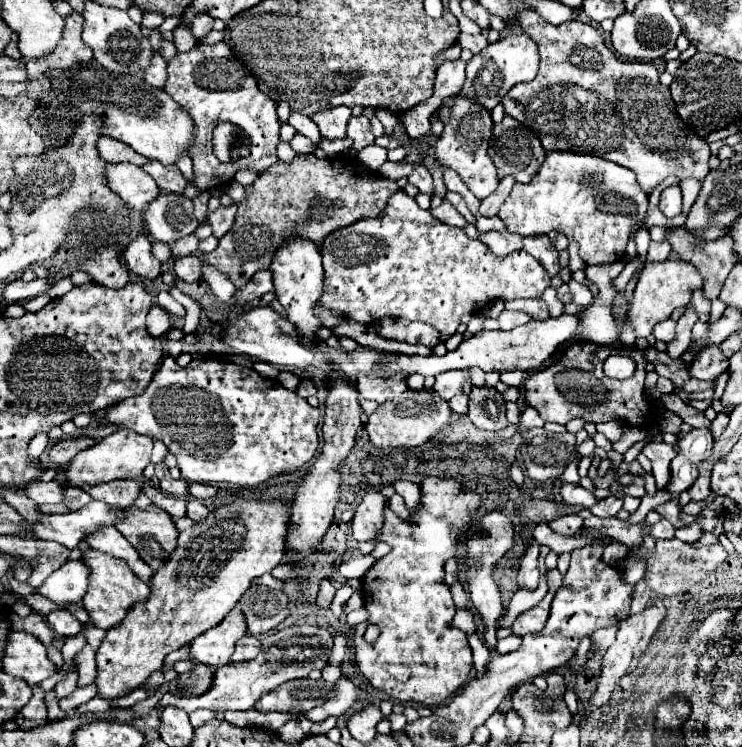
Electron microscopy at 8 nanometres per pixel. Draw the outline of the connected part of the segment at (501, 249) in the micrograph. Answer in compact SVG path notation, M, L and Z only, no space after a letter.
M489 231L481 233L481 241L495 253L495 255L509 255L513 251L523 249L523 237L513 235L509 231Z

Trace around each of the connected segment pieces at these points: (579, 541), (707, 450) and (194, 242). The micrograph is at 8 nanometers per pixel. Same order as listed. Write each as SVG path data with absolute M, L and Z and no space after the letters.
M539 523L539 525L533 529L533 537L535 537L541 545L549 547L549 549L555 551L555 553L565 553L565 551L579 549L579 547L583 547L583 545L587 545L587 543L593 543L593 539L595 539L595 537L591 537L591 535L581 535L581 533L579 533L579 535L571 535L571 537L559 535L559 533L551 531L547 523Z
M691 429L679 435L679 455L671 461L671 483L667 483L669 493L681 493L693 485L691 477L697 477L697 465L711 455L713 437L709 429Z
M187 235L187 237L183 237L183 239L177 239L177 241L171 245L173 257L191 255L191 253L197 251L197 245L199 245L199 237L195 237L195 235Z

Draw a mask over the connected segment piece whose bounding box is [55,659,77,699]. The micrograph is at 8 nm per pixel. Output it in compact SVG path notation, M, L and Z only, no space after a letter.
M75 659L71 661L71 667L65 675L65 679L61 679L57 685L55 685L55 691L57 691L57 697L67 697L69 693L73 693L77 689L77 669L75 669Z

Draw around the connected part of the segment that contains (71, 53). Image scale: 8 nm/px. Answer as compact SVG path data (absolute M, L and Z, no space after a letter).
M77 11L67 15L63 37L55 47L55 51L51 51L51 55L45 55L43 59L23 57L29 77L35 79L35 73L45 73L47 69L65 69L71 67L73 63L91 63L93 51L83 43L81 29L83 29L83 17Z

